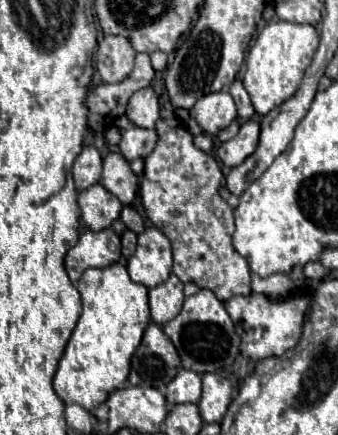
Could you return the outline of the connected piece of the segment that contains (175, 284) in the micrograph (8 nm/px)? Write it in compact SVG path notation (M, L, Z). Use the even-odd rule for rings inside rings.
M170 275L168 281L150 289L148 305L150 305L150 315L154 323L164 325L172 317L176 317L176 313L180 313L180 305L184 303L182 287L184 287L182 281L176 275Z

